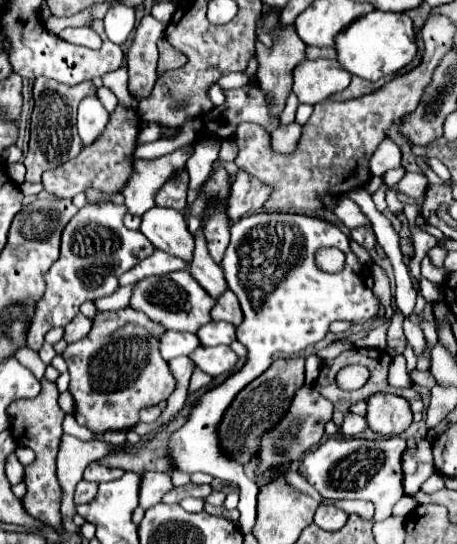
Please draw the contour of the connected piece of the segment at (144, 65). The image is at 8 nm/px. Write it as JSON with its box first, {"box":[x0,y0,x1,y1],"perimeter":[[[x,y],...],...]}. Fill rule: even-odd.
{"box":[127,17,165,101],"perimeter":[[[143,17],[141,25],[135,31],[135,39],[127,53],[127,69],[129,69],[129,93],[141,101],[151,95],[151,89],[157,81],[157,41],[165,35],[165,23],[155,17]]]}

